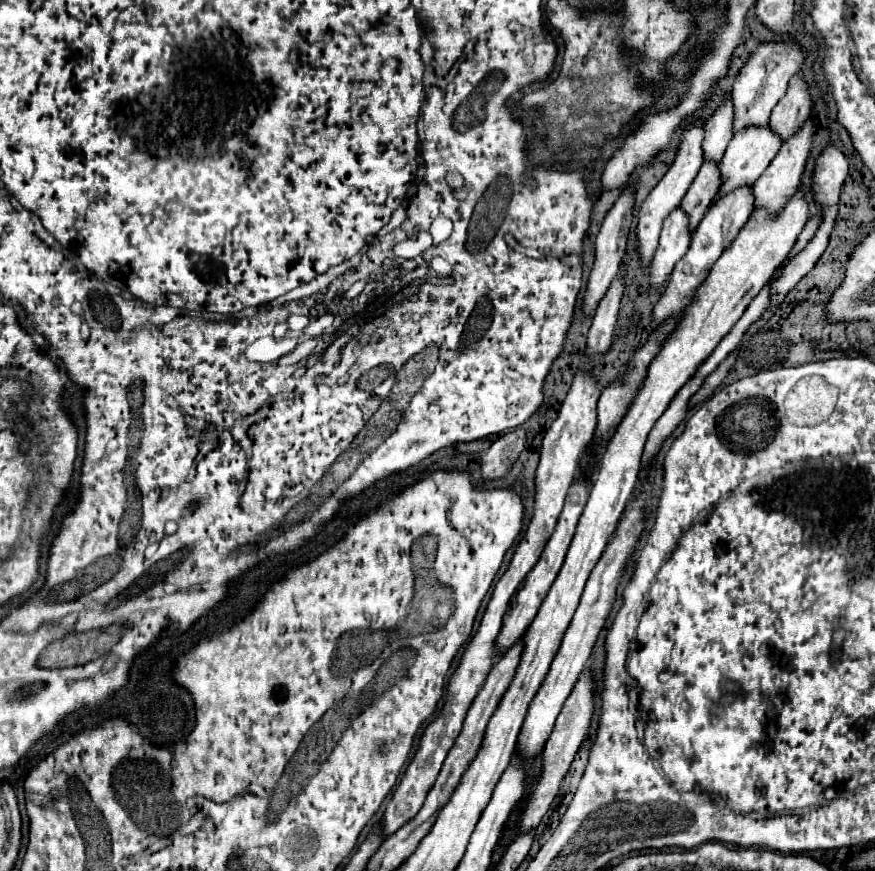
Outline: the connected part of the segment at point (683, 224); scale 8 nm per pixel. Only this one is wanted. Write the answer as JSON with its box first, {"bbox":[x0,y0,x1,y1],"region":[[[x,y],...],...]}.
{"bbox":[649,208,689,288],"region":[[[675,208],[667,216],[667,222],[663,222],[659,248],[649,268],[649,284],[653,288],[665,286],[665,282],[669,282],[671,278],[675,264],[687,254],[687,250],[689,250],[687,216],[679,208]]]}

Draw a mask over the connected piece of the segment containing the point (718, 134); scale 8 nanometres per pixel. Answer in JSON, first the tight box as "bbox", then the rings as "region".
{"bbox":[703,100,731,162],"region":[[[725,100],[717,112],[705,124],[703,138],[703,162],[721,162],[731,134],[731,100]]]}

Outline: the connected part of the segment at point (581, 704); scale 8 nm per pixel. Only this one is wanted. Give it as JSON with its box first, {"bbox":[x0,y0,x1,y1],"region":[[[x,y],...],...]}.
{"bbox":[517,670,595,834],"region":[[[585,670],[585,672],[579,676],[579,680],[575,682],[575,686],[573,686],[573,690],[571,690],[571,696],[565,700],[563,710],[561,710],[561,714],[559,714],[557,720],[555,720],[555,728],[553,728],[553,732],[551,732],[547,744],[545,744],[545,750],[543,750],[543,764],[545,764],[545,766],[543,766],[543,774],[539,776],[537,784],[533,786],[533,794],[537,796],[537,802],[535,802],[535,796],[531,796],[531,800],[529,800],[529,804],[525,806],[525,812],[523,812],[521,820],[519,820],[519,830],[517,830],[517,834],[525,832],[525,830],[529,830],[529,828],[535,828],[535,826],[541,822],[541,818],[545,816],[545,812],[549,810],[553,798],[557,796],[563,776],[569,772],[569,766],[571,766],[573,758],[577,756],[581,744],[583,744],[585,738],[587,738],[587,730],[589,730],[591,716],[593,716],[593,706],[595,706],[595,704],[593,704],[593,696],[595,696],[595,678],[593,678],[593,672],[591,672],[591,670]]]}

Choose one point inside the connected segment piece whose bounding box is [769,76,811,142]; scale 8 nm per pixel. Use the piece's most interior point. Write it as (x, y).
(792, 110)

